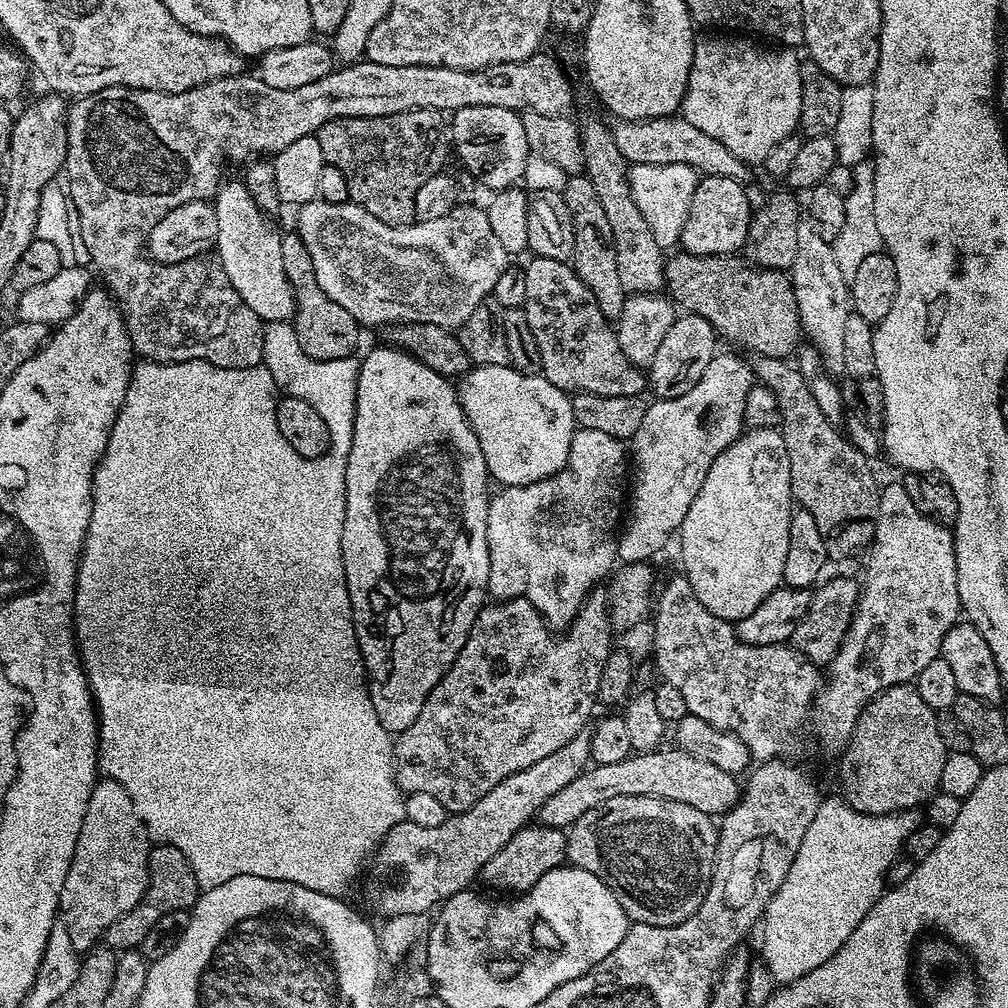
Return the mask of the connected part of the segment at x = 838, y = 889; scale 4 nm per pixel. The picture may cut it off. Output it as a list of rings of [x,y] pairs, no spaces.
[[[825,797],[814,816],[814,821],[798,846],[794,862],[783,879],[782,886],[771,899],[772,912],[780,912],[780,960],[762,960],[763,965],[772,964],[768,971],[773,981],[780,984],[792,983],[804,977],[810,970],[817,969],[843,946],[857,928],[859,922],[876,904],[886,888],[886,876],[890,864],[899,857],[905,838],[918,828],[922,818],[917,811],[890,815],[866,815],[854,810],[841,797]]]

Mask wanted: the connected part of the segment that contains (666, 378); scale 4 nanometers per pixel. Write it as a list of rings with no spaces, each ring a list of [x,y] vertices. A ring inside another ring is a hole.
[[[691,314],[677,315],[670,330],[666,330],[666,338],[662,338],[662,343],[654,354],[654,362],[646,368],[646,380],[650,385],[650,392],[651,388],[653,392],[651,395],[665,400],[678,398],[678,394],[686,394],[686,390],[690,390],[690,386],[694,386],[702,378],[702,374],[706,374],[706,366],[710,366],[710,362],[717,356],[716,340],[718,341],[718,333],[710,326],[710,322],[706,322],[706,318]]]

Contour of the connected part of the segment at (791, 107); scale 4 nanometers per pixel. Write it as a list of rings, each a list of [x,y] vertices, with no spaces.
[[[708,34],[705,40],[702,38],[696,40],[694,46],[694,56],[692,65],[690,66],[690,74],[688,75],[688,89],[684,94],[684,102],[682,105],[682,115],[686,122],[690,122],[690,126],[698,126],[698,130],[702,130],[706,134],[710,134],[710,138],[714,138],[718,142],[722,142],[722,146],[726,146],[726,150],[730,150],[730,154],[737,156],[743,164],[749,166],[763,165],[770,150],[782,142],[787,136],[793,135],[797,131],[800,122],[800,111],[802,110],[802,78],[800,77],[801,57],[796,57],[797,53],[791,48],[783,46],[764,46],[768,48],[759,48],[756,44],[747,44],[747,39],[736,38],[740,40],[723,40],[723,35]]]

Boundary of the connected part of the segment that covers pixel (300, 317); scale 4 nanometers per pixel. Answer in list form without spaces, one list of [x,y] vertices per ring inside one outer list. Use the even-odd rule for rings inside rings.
[[[288,230],[288,233],[285,231],[281,235],[280,245],[282,246],[282,270],[286,270],[286,278],[290,282],[292,293],[296,299],[294,329],[302,350],[314,359],[346,358],[353,355],[357,351],[356,343],[360,340],[361,325],[356,323],[355,318],[348,311],[342,310],[342,306],[338,306],[338,302],[334,302],[334,298],[326,298],[326,290],[322,290],[322,286],[318,286],[318,278],[314,278],[314,262],[310,262],[310,254],[307,252],[302,238],[296,235],[295,231]]]

